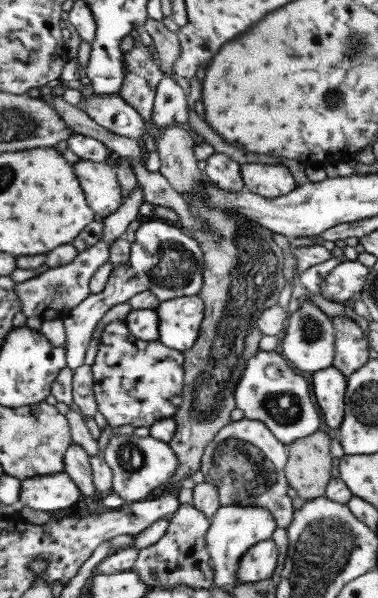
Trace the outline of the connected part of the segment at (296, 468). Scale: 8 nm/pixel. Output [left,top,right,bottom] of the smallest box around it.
[288,429,334,500]

